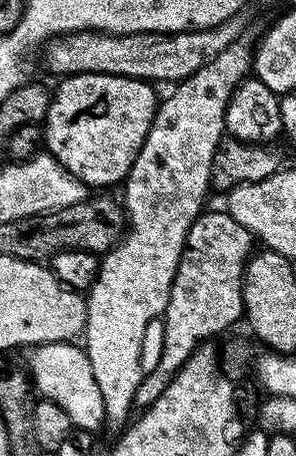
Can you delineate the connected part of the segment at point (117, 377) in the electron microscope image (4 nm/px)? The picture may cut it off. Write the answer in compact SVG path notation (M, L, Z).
M246 30L239 39L231 43L224 52L220 52L215 59L208 65L201 67L194 75L188 76L187 79L178 82L174 89L175 91L166 99L162 100L157 106L157 114L153 120L151 131L147 131L147 139L143 139L143 147L139 151L139 155L135 159L135 163L131 167L131 171L125 177L123 182L123 190L125 189L125 201L123 197L123 208L127 214L127 228L120 241L100 258L97 267L97 278L93 280L93 286L88 289L85 297L85 332L83 334L83 348L87 359L91 359L91 371L95 375L95 383L99 383L99 392L103 395L103 407L105 408L105 425L108 428L120 430L122 426L130 420L129 412L135 409L133 400L135 399L135 391L139 391L139 383L143 376L143 368L141 369L141 352L145 349L145 336L149 333L149 324L153 320L160 318L164 314L169 296L171 295L171 283L175 279L175 271L181 262L181 256L185 250L185 240L187 239L187 231L191 227L191 223L195 223L195 219L206 208L205 196L211 193L211 163L215 159L215 151L219 147L219 143L226 136L225 132L225 116L227 115L227 103L230 101L231 95L237 89L242 81L246 80L252 72L253 54L256 48L257 37L254 36L252 30Z

